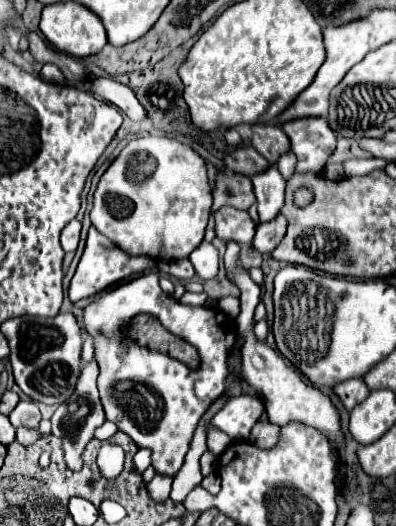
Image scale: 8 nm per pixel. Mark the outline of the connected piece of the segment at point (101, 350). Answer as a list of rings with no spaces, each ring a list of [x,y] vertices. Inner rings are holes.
[[[149,271],[131,281],[117,285],[113,291],[103,293],[97,301],[87,305],[83,323],[85,323],[87,333],[95,337],[95,359],[99,361],[99,367],[101,367],[97,385],[99,385],[99,393],[103,399],[107,419],[115,421],[119,425],[119,429],[137,443],[137,447],[147,447],[153,451],[151,459],[153,459],[153,467],[157,469],[157,473],[175,475],[183,465],[183,459],[189,451],[189,445],[191,445],[191,439],[193,439],[199,419],[215,402],[215,399],[219,399],[225,391],[227,355],[237,341],[237,325],[235,325],[233,317],[229,317],[227,313],[223,313],[219,309],[199,309],[199,307],[179,303],[173,295],[163,293],[163,289],[159,287],[159,273]],[[137,313],[151,313],[171,333],[175,333],[187,341],[199,343],[201,367],[197,371],[193,371],[187,365],[183,365],[159,351],[149,351],[145,347],[139,347],[136,343],[128,343],[133,341],[125,337],[127,321]]]

